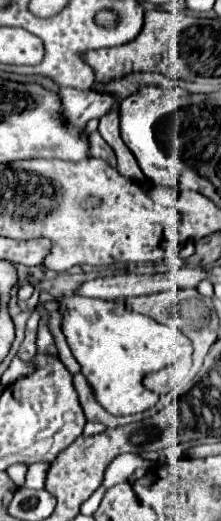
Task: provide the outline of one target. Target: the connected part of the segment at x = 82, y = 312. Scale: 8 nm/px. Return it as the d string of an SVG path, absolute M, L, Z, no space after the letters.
M64 296L58 300L62 308L62 332L66 342L82 366L82 374L96 388L96 398L114 416L136 414L152 408L158 394L142 386L142 378L180 360L190 360L192 342L180 328L170 328L144 314L126 308L124 300L100 300Z

